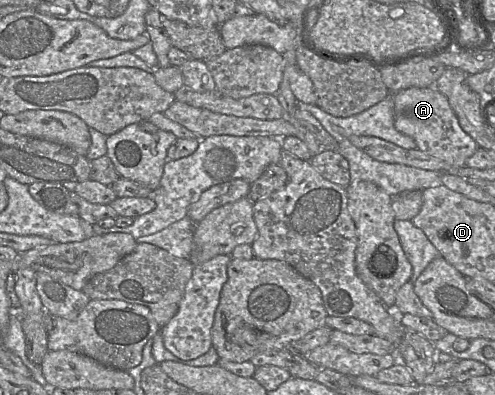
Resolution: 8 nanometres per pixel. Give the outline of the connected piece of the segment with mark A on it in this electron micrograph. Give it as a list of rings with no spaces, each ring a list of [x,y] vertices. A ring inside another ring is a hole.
[[[411,87],[395,94],[394,126],[397,131],[414,139],[417,148],[453,167],[465,167],[466,161],[479,148],[477,143],[460,126],[447,97],[435,87]]]

